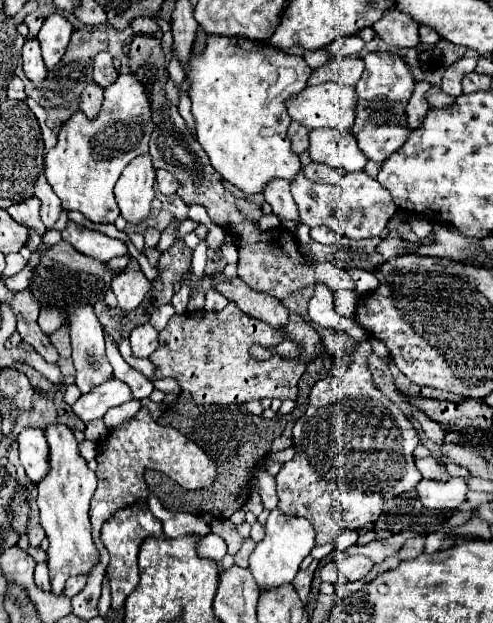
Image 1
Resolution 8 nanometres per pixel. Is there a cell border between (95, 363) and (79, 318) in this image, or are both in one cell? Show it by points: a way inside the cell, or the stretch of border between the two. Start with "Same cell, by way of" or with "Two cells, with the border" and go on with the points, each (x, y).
Same cell, by way of (98, 349)

